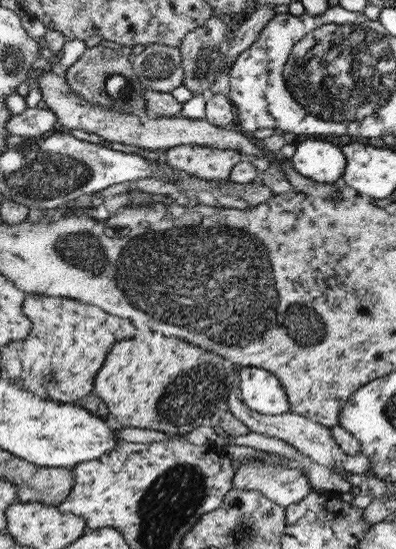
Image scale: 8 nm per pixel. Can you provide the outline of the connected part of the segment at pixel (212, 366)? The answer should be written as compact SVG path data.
M137 329L129 339L113 343L103 367L99 369L93 394L107 406L108 415L121 426L162 431L169 434L185 434L200 425L203 419L213 415L219 399L224 399L225 367L223 358L212 351L187 343L177 337L165 337L157 330Z

